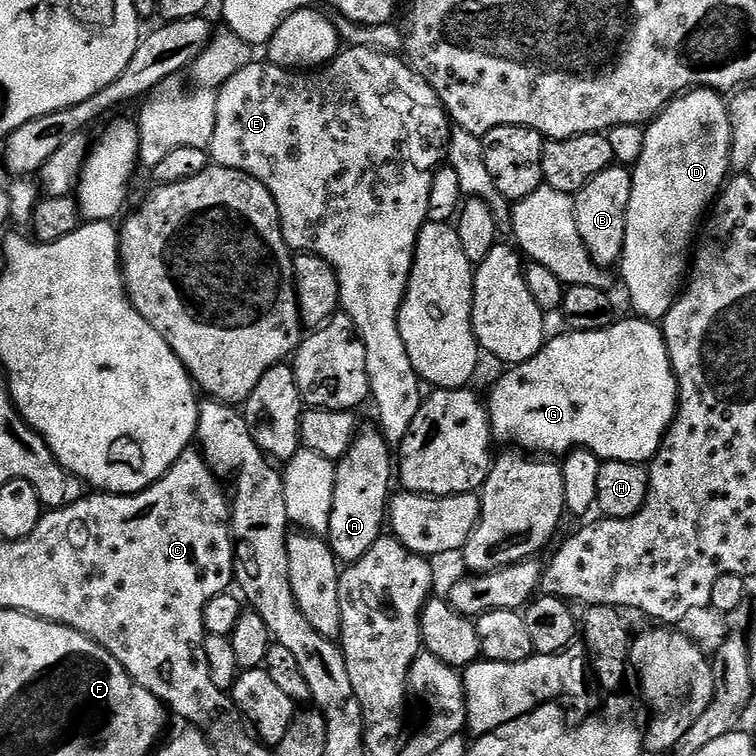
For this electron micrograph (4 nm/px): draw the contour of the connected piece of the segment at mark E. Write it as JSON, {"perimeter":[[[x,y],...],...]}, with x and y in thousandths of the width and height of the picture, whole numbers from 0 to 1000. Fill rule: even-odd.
{"perimeter":[[[460,61],[454,65],[446,73],[444,78],[438,85],[430,85],[427,90],[422,93],[388,93],[385,90],[369,90],[365,85],[356,85],[353,82],[323,82],[316,86],[317,90],[302,107],[298,104],[295,110],[290,112],[286,124],[286,160],[283,161],[283,183],[278,192],[278,202],[280,201],[279,216],[292,222],[303,222],[304,225],[320,225],[325,230],[331,230],[336,235],[341,235],[341,241],[347,241],[347,246],[352,246],[352,251],[357,251],[357,257],[362,262],[362,267],[368,272],[368,283],[370,284],[370,298],[376,306],[376,313],[381,321],[382,329],[392,336],[406,336],[409,339],[419,339],[426,341],[431,347],[437,347],[437,352],[442,357],[442,362],[447,362],[447,384],[450,385],[450,407],[454,417],[463,421],[463,426],[468,426],[468,431],[474,437],[474,442],[479,447],[479,452],[484,458],[484,495],[487,496],[487,516],[489,520],[491,533],[497,533],[497,550],[501,565],[505,567],[509,582],[515,589],[528,590],[537,579],[537,574],[542,569],[542,558],[548,558],[548,548],[553,548],[558,533],[558,504],[554,495],[548,489],[548,484],[542,479],[542,468],[537,468],[537,452],[532,452],[532,442],[529,440],[529,406],[534,398],[534,390],[540,382],[540,369],[545,361],[545,348],[550,340],[550,321],[553,320],[553,310],[561,298],[567,295],[566,290],[566,274],[569,272],[569,241],[571,233],[577,229],[578,222],[583,221],[590,212],[590,197],[593,194],[593,181],[595,179],[595,155],[591,148],[587,147],[587,138],[579,130],[579,124],[571,118],[569,112],[562,108],[550,91],[544,85],[536,82],[528,73],[515,71],[512,69],[500,69],[495,63],[474,63],[470,61]]]}

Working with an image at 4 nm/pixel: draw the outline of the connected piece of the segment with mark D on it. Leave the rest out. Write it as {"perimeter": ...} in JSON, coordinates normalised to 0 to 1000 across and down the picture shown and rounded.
{"perimeter":[[[917,116],[915,120],[896,127],[856,165],[849,209],[844,209],[835,224],[836,250],[833,272],[828,278],[828,315],[817,345],[820,365],[831,385],[831,397],[843,419],[873,426],[889,409],[913,354],[913,335],[917,332],[923,303],[951,259],[952,250],[964,237],[967,220],[963,139],[959,128],[940,116]]]}

